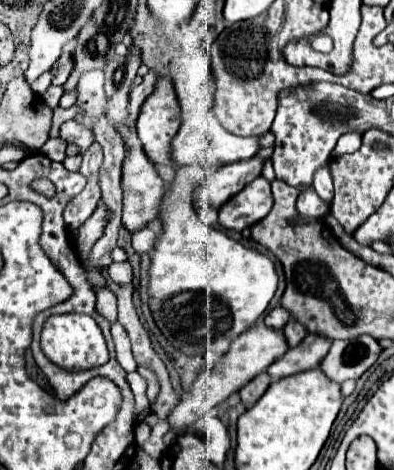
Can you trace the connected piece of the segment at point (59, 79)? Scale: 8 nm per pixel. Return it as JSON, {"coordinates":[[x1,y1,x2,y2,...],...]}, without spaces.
{"coordinates":[[71,53,61,55,61,59,55,61,53,69,55,69,55,75,53,75,53,81,51,83,53,85,65,85,65,81,69,79,69,75,73,71,73,55]]}

